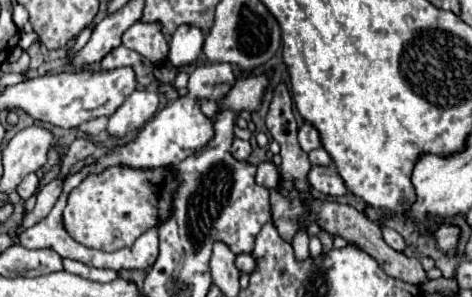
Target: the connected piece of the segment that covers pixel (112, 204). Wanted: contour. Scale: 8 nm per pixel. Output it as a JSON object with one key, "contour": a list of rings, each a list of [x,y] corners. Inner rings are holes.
{"contour":[[[112,167],[98,175],[88,175],[68,195],[64,209],[66,231],[82,245],[102,251],[118,251],[130,247],[144,231],[160,225],[172,205],[176,191],[174,173],[170,169],[130,169]]]}

